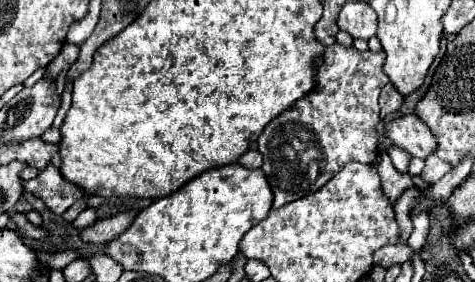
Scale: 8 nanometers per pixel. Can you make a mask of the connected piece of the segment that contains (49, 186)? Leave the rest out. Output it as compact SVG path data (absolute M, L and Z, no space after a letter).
M53 165L39 171L35 179L29 179L25 183L25 191L39 197L57 217L63 217L63 213L69 209L69 205L73 205L75 199L85 197L79 187L69 183Z

